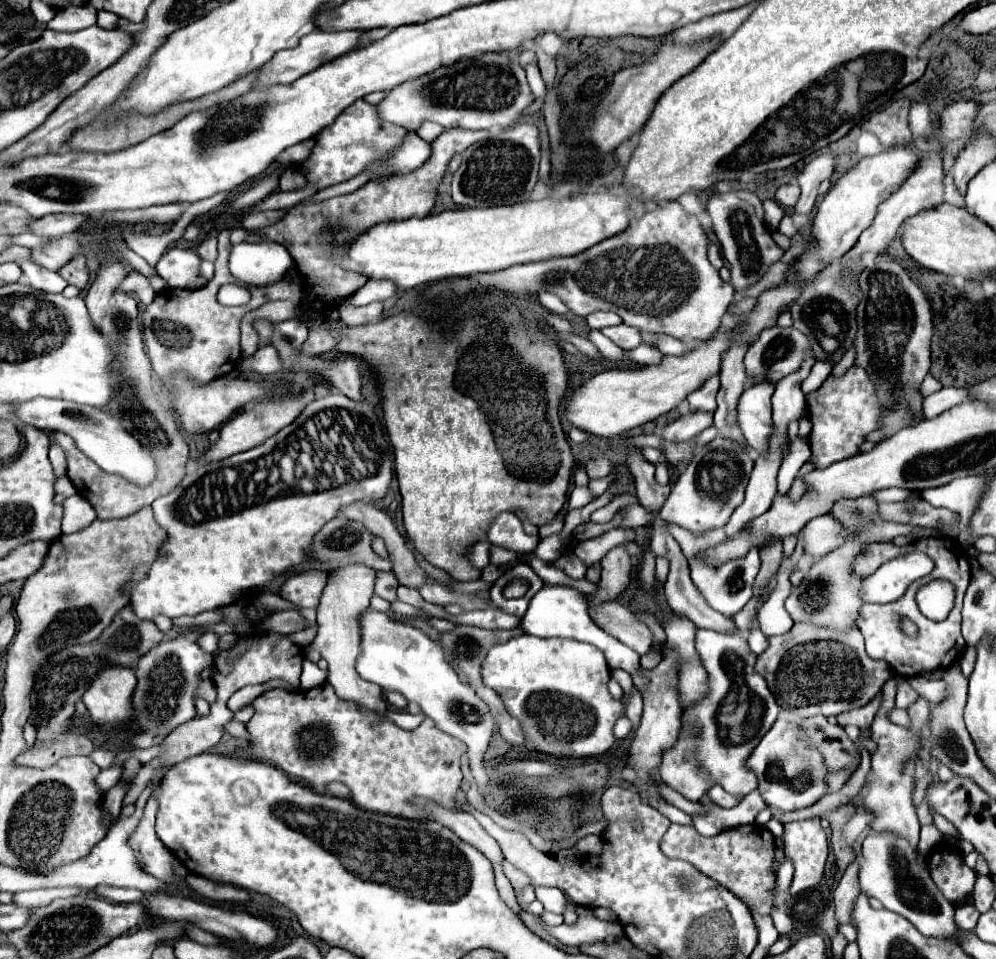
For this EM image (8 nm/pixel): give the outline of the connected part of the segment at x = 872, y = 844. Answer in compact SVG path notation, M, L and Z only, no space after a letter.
M871 833L863 841L863 857L865 861L861 865L859 883L861 891L867 897L879 899L885 909L903 915L927 937L955 937L957 925L953 921L953 905L945 901L943 893L937 889L929 873L917 865L917 853L905 839L887 833Z

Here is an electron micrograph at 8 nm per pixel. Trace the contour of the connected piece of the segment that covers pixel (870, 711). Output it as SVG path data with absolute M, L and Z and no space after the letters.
M877 695L873 701L869 701L869 705L861 707L861 709L853 709L853 711L849 711L849 713L841 713L841 715L837 717L837 723L839 723L841 727L855 725L855 727L861 729L861 731L869 731L871 721L873 721L873 717L875 717L875 713L877 713L877 709L879 709L879 703L881 703L881 695Z

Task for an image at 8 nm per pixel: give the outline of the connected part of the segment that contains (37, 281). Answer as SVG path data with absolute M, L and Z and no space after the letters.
M21 261L19 267L25 273L29 285L35 289L41 289L47 293L61 293L67 287L67 281L59 273L43 269L41 265L37 265L33 261Z

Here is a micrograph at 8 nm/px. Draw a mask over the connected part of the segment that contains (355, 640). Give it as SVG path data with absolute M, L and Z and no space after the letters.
M347 565L345 569L337 569L333 573L333 581L327 581L321 607L317 607L317 635L311 641L311 647L321 653L321 657L329 663L329 685L333 685L335 693L345 699L367 707L379 715L385 715L387 701L383 699L381 689L377 685L369 685L369 681L357 677L355 661L359 653L361 633L357 629L357 613L361 609L369 609L369 599L373 597L373 583L375 583L375 569L365 565Z

